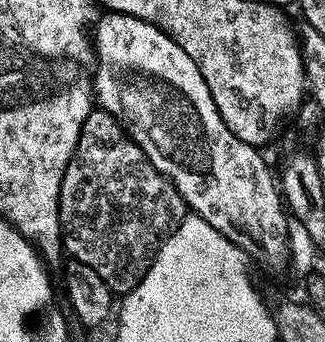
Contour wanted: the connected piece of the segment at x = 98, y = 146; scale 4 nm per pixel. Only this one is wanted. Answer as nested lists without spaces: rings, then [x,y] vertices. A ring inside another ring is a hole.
[[[92,108],[81,127],[73,159],[65,167],[59,192],[59,216],[57,224],[63,228],[63,245],[76,262],[87,264],[97,271],[115,295],[126,295],[141,283],[143,276],[154,263],[159,249],[189,210],[173,183],[157,167],[149,163],[145,151],[133,143],[133,139],[104,109]]]

